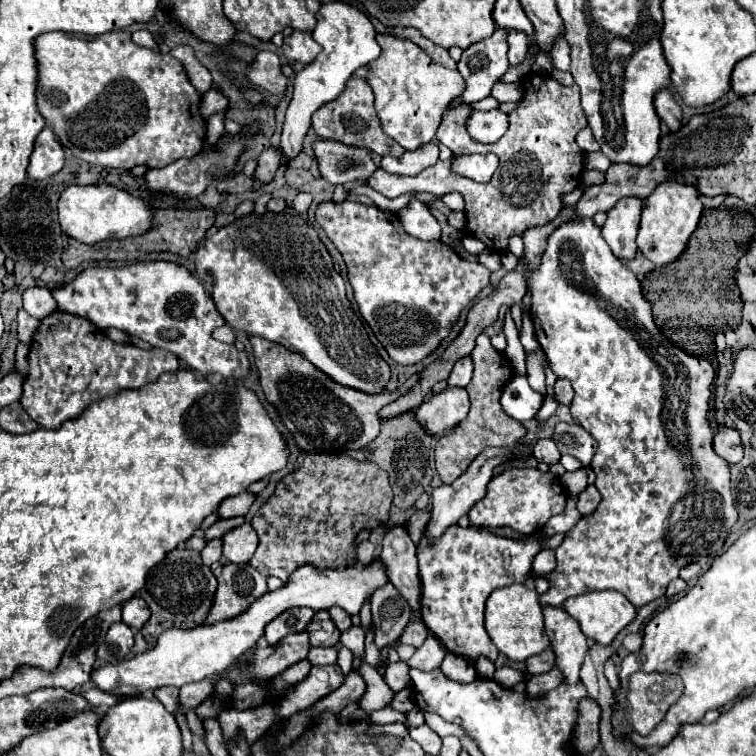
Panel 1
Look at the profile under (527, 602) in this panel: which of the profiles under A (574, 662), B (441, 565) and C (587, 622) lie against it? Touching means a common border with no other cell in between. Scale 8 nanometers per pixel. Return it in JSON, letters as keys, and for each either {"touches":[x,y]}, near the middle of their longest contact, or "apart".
{"A":{"touches":[544,626]},"B":{"touches":[485,608]},"C":"apart"}

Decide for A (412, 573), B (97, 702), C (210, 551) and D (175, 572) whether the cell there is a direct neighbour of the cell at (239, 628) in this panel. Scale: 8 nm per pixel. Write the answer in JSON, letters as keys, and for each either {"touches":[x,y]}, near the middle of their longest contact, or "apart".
{"A":{"touches":[386,568]},"B":{"touches":[107,692]},"C":"apart","D":{"touches":[171,629]}}

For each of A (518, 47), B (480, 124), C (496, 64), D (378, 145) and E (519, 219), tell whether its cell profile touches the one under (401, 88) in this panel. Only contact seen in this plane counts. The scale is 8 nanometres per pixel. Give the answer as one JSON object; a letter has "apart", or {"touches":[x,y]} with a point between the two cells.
{"A":"apart","B":"apart","C":{"touches":[463,79]},"D":{"touches":[379,118]},"E":{"touches":[439,124]}}

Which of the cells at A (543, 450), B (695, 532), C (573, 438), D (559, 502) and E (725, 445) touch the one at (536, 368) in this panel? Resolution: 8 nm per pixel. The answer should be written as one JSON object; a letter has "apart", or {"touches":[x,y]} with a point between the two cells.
{"A":"apart","B":{"touches":[546,355]},"C":"apart","D":"apart","E":"apart"}

